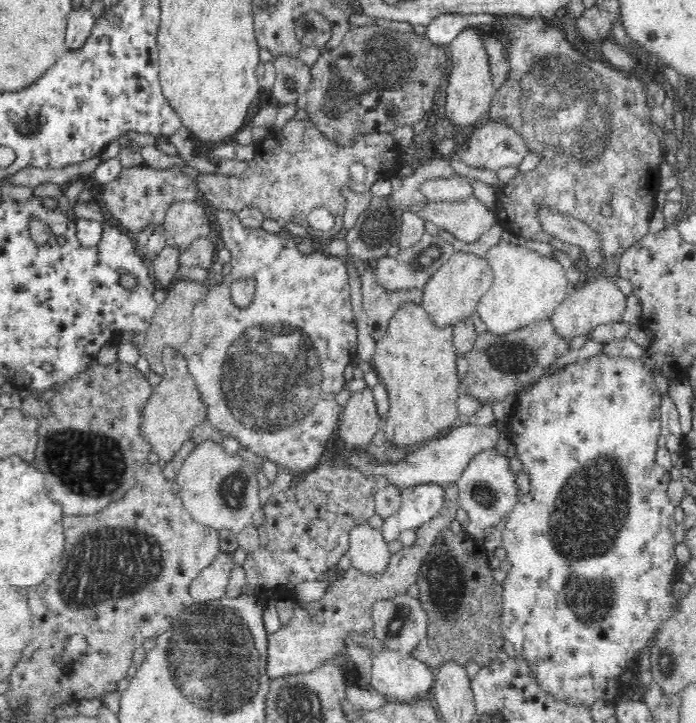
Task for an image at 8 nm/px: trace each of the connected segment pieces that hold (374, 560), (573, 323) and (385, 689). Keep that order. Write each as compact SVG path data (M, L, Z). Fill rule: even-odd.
M366 521L356 523L348 530L347 552L351 564L365 572L380 572L386 568L390 551L382 531L374 529Z
M595 275L585 280L562 301L562 304L553 312L554 326L560 334L573 338L574 336L588 335L596 326L618 322L626 310L626 296L616 285L615 277L610 275Z
M381 651L374 656L373 673L371 674L371 685L382 695L392 694L394 698L408 700L417 698L421 692L431 691L435 686L436 670L428 668L424 662L416 658L402 657L398 652Z

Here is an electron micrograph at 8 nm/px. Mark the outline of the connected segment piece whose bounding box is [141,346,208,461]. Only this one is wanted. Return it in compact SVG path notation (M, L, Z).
M164 346L163 365L165 366L163 380L153 388L152 395L147 399L141 427L154 453L160 459L168 461L191 437L191 430L208 419L208 406L202 401L196 382L190 375L182 348Z

